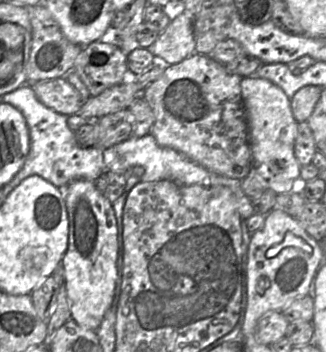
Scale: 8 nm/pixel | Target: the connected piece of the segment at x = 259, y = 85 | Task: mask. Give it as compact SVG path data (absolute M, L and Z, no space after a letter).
M242 77L240 87L246 111L252 167L267 189L276 194L292 192L299 182L302 166L294 154L298 122L293 116L290 99L279 86L264 78Z

